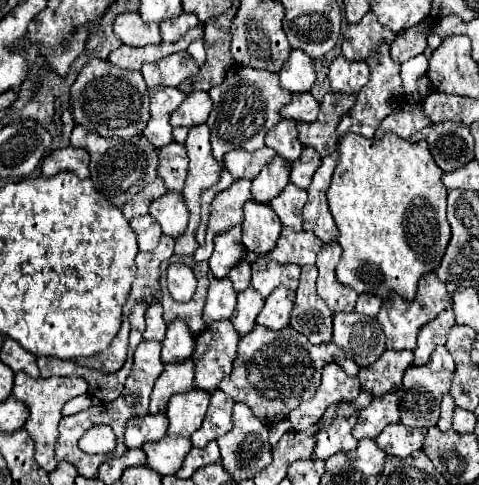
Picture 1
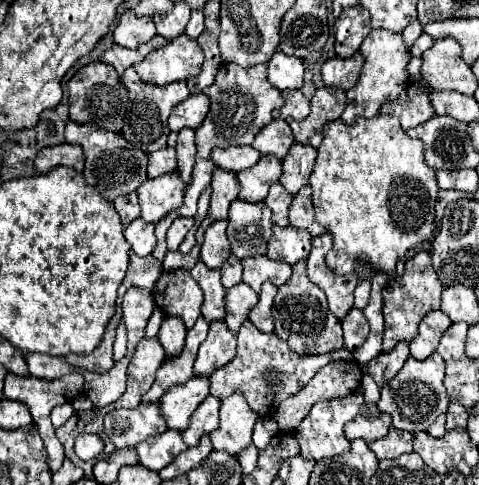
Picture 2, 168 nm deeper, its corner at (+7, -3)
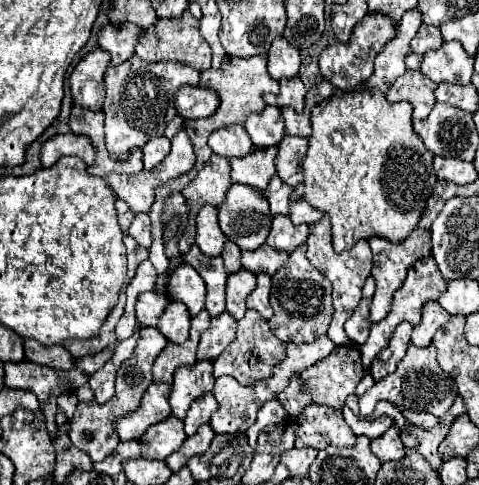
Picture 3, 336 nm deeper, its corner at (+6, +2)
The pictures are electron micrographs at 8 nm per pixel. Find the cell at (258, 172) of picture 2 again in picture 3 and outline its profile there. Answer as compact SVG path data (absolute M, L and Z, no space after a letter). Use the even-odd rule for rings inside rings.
M276 147L254 149L246 157L230 159L232 165L232 183L242 183L264 191L268 181L276 173Z

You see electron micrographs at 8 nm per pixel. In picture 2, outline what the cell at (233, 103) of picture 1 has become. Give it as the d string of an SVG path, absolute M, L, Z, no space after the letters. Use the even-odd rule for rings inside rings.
M223 64L217 72L217 78L213 82L213 86L205 88L205 94L211 100L211 110L209 116L205 118L205 122L195 130L195 144L197 144L197 160L195 160L195 168L193 168L193 176L189 186L185 188L185 198L183 204L175 210L169 212L169 216L161 218L155 224L155 236L157 236L157 246L153 250L153 256L161 262L165 252L167 252L167 244L165 244L165 232L169 228L169 224L179 218L179 216L193 216L197 212L197 198L199 194L211 184L211 174L213 174L213 160L211 160L211 150L213 148L227 148L227 146L247 146L253 142L255 134L273 120L271 112L275 108L281 108L283 104L283 96L277 88L273 88L267 80L267 66L259 64L253 68L241 68L237 64Z

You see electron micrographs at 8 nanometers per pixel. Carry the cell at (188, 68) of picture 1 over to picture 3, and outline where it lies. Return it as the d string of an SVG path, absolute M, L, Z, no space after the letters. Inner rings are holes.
M188 11L180 19L158 19L154 25L150 25L146 29L146 33L148 35L140 37L140 41L136 45L136 55L140 59L152 61L152 63L158 63L158 61L182 63L182 65L188 65L188 67L196 67L196 71L210 69L212 51L198 31L198 19L194 19Z

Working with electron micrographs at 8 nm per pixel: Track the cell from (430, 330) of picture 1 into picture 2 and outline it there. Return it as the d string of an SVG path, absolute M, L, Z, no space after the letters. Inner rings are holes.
M441 310L427 312L419 324L419 334L411 340L411 356L417 360L429 358L435 352L445 328L449 326L451 320Z

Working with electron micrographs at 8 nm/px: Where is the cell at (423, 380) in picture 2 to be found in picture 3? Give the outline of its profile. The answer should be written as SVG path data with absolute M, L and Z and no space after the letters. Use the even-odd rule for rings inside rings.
M412 343L408 345L408 351L404 355L404 359L398 363L396 371L390 373L388 377L384 377L382 381L374 383L372 389L368 389L362 397L360 397L360 415L370 417L376 403L386 399L390 403L394 403L396 407L406 407L412 411L426 411L432 413L436 417L442 417L454 403L454 399L458 397L456 391L456 383L454 379L444 373L436 361L436 347L428 345L424 349L414 347Z

